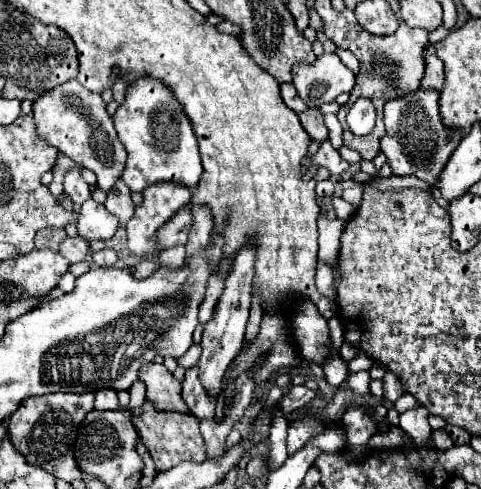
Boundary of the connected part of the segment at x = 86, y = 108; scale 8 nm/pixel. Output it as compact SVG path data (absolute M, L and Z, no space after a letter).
M71 79L69 83L55 87L55 91L41 95L41 99L33 103L33 117L41 137L45 137L69 159L85 169L91 169L97 175L99 189L109 193L115 187L125 169L127 151L113 127L111 115L105 111L105 101L99 93L87 91L79 81Z

